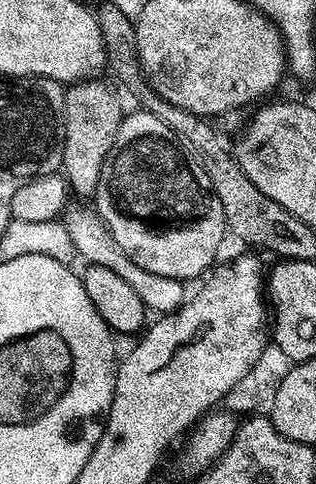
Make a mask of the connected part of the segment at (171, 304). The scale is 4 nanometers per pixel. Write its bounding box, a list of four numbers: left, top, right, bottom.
[67,213,187,315]

